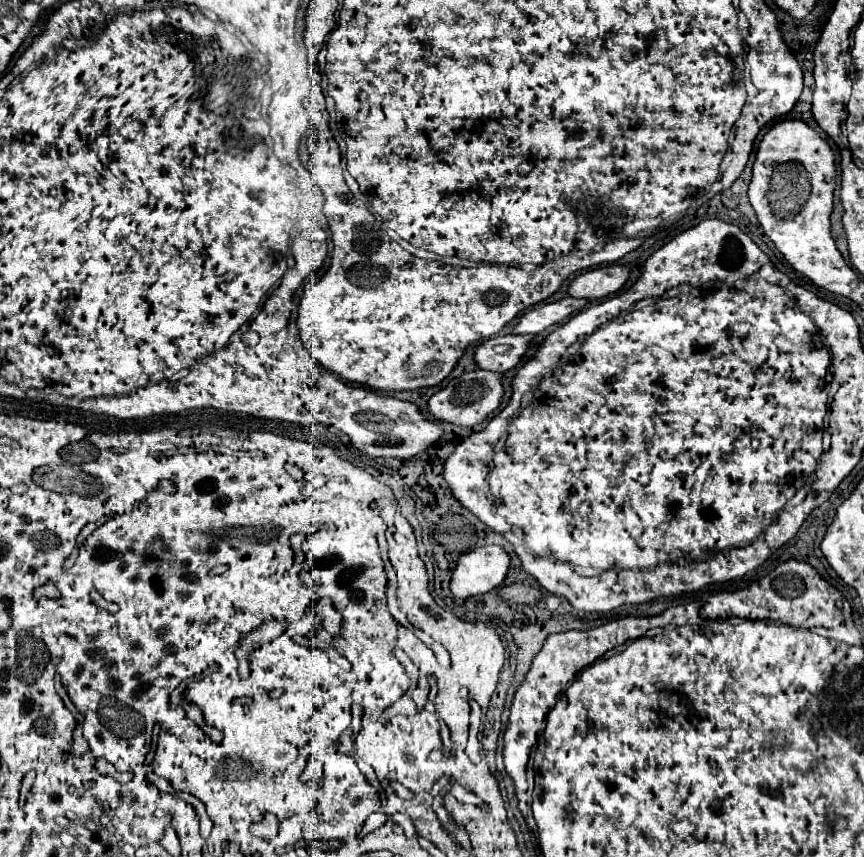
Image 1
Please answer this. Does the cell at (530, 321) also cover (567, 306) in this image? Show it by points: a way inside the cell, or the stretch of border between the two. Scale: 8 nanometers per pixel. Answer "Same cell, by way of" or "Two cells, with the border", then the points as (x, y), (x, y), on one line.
Same cell, by way of (549, 317)

